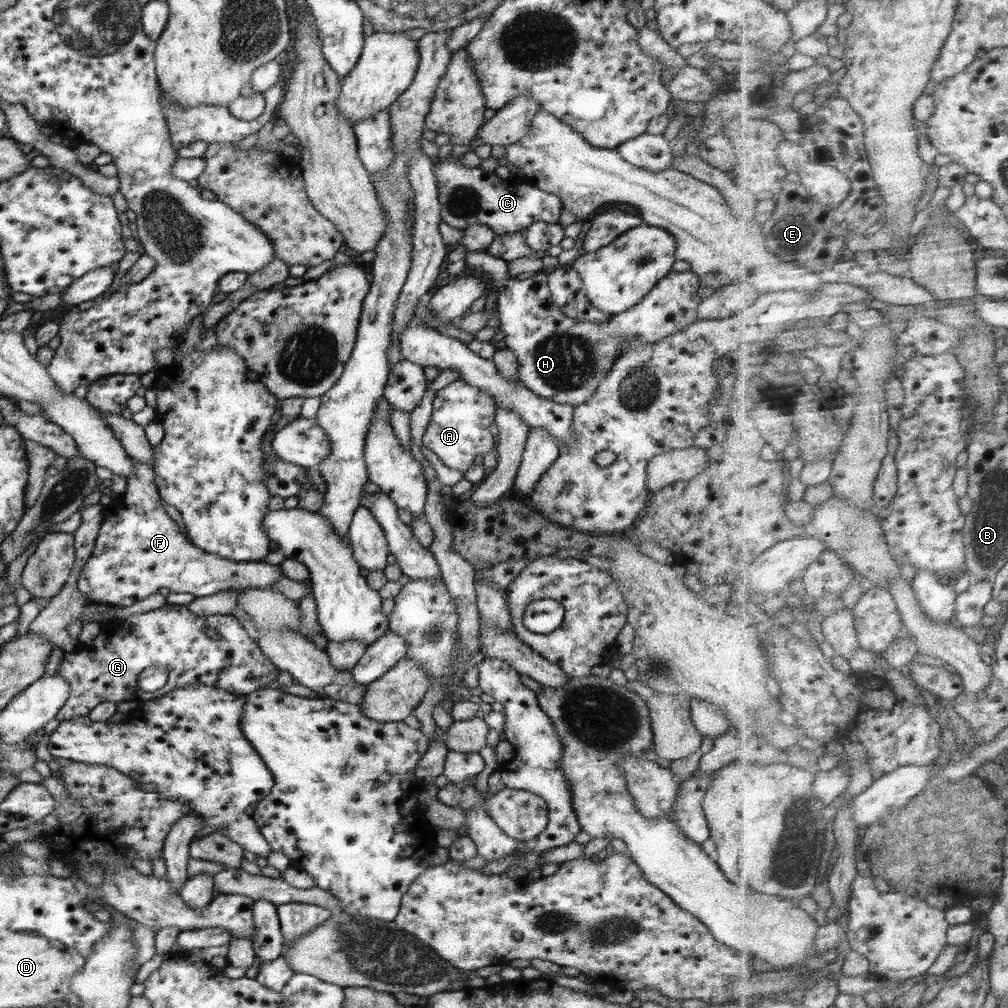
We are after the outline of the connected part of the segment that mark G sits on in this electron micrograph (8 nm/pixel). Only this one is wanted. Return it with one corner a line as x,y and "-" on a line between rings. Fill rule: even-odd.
168,604
150,613
132,614
125,620
111,619
100,627
102,635
98,640
79,643
75,652
64,652
60,660
55,674
66,680
70,695
55,716
58,722
86,716
105,701
152,700
188,684
204,684
244,695
265,688
267,684
276,686
279,670
234,616
197,616
187,606
-
207,628
216,631
216,640
206,635
-
146,668
160,668
168,674
166,685
154,694
138,687
138,674

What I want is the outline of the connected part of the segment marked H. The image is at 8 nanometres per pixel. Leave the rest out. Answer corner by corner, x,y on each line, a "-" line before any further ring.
466,249
465,267
488,282
492,291
498,294
496,310
500,319
499,327
505,334
503,340
506,348
512,350
518,360
520,382
546,400
558,404
570,404
573,407
584,404
592,398
602,377
610,371
612,363
616,362
616,357
624,351
626,345
630,345
632,339
638,339
642,343
652,343
652,341
662,340
664,337
684,329
686,325
698,320
696,307
702,301
698,295
701,285
696,274
691,271
671,271
654,285
654,288
638,304
620,314
610,315
608,322
602,322
602,324
588,321
578,322
576,319
568,318
553,303
547,284
548,275
542,272
525,277
512,277
508,273
507,262
497,256
492,256
488,250
470,251

